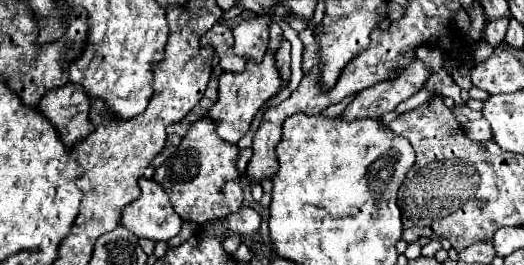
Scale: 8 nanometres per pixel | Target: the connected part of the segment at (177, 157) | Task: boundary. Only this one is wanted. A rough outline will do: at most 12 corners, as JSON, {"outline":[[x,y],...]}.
{"outline":[[214,121],[190,127],[156,169],[184,221],[242,205],[238,145]]}

